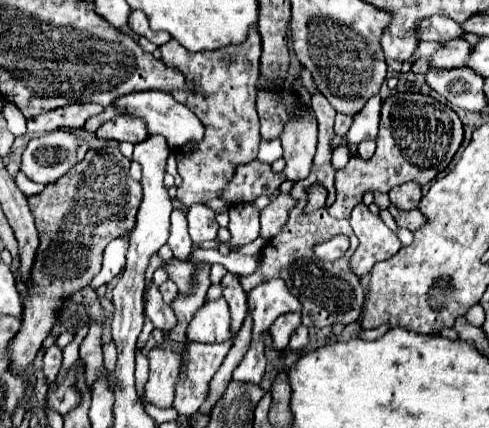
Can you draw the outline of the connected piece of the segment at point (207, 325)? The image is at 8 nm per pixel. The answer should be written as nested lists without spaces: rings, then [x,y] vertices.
[[[224,298],[206,300],[186,328],[190,342],[224,342],[230,340],[230,310]]]

